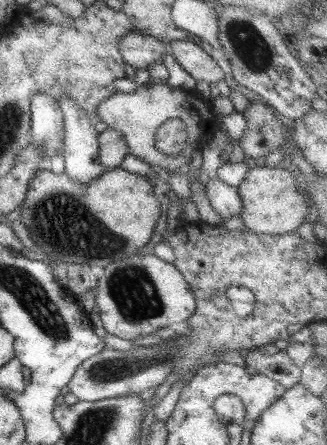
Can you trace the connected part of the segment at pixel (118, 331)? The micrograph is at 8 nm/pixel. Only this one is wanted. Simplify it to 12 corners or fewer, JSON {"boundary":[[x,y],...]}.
{"boundary":[[145,254],[103,267],[106,334],[153,335],[194,313],[171,263]]}

